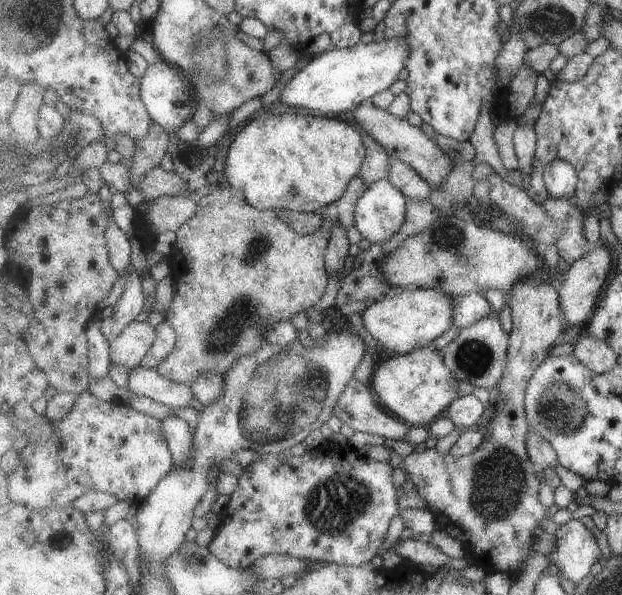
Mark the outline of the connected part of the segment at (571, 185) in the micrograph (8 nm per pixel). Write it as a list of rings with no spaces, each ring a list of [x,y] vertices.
[[[567,160],[549,164],[545,174],[550,197],[572,201],[575,199],[580,182],[577,168]]]

